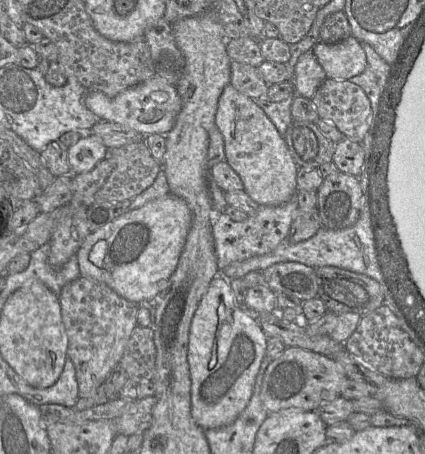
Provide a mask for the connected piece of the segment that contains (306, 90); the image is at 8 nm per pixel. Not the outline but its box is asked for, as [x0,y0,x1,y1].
[293,50,326,100]

